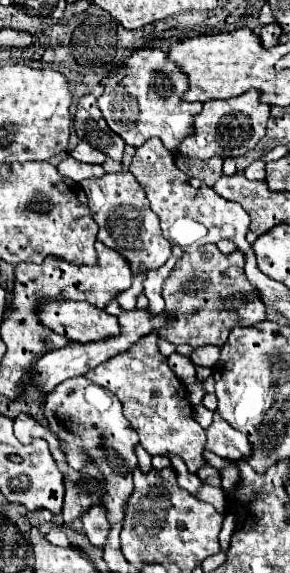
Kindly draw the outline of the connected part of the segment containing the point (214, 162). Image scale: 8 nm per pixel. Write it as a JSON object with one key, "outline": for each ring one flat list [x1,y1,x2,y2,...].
{"outline":[[175,157,177,167,187,173,189,177,197,177,203,183,207,183,209,187,223,175,221,173,221,165,223,159,221,157,211,157,207,161,197,161,197,159,183,159,183,157]]}

